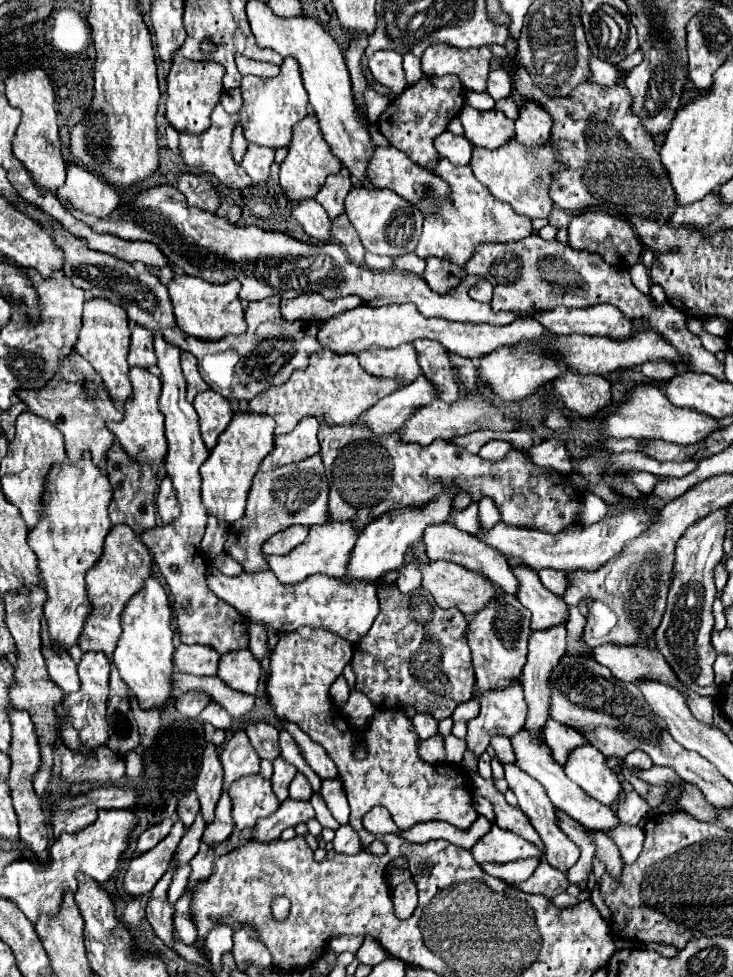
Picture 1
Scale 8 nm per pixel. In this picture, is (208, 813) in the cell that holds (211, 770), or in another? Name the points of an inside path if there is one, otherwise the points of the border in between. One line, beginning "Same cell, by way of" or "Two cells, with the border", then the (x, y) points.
Same cell, by way of (206, 792)

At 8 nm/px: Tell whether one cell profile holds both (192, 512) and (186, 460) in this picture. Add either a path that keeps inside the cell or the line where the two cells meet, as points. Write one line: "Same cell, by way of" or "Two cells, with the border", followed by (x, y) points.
Same cell, by way of (185, 486)

